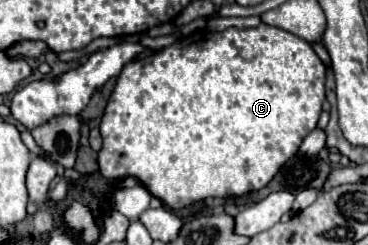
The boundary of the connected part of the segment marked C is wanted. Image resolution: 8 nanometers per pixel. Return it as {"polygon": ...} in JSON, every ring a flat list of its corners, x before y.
{"polygon":[[261,23,255,29,225,29,223,33,217,33,217,39,207,39,207,43,177,43,171,47,165,47,145,59,135,59,123,67,123,71,117,77,117,85,107,101,105,113,99,123,99,133,103,139,103,145,97,153,99,173,107,177,109,181,117,183,125,177,135,177,149,189,151,195,161,199,163,205,169,209,183,209,197,201,205,201,209,197,241,197,251,191,263,189,279,171,279,167,291,159,303,139,317,127,319,115,321,115,321,103,325,101,325,65,315,55,311,45,303,39,299,39,293,33,287,33,283,29,271,27]]}

